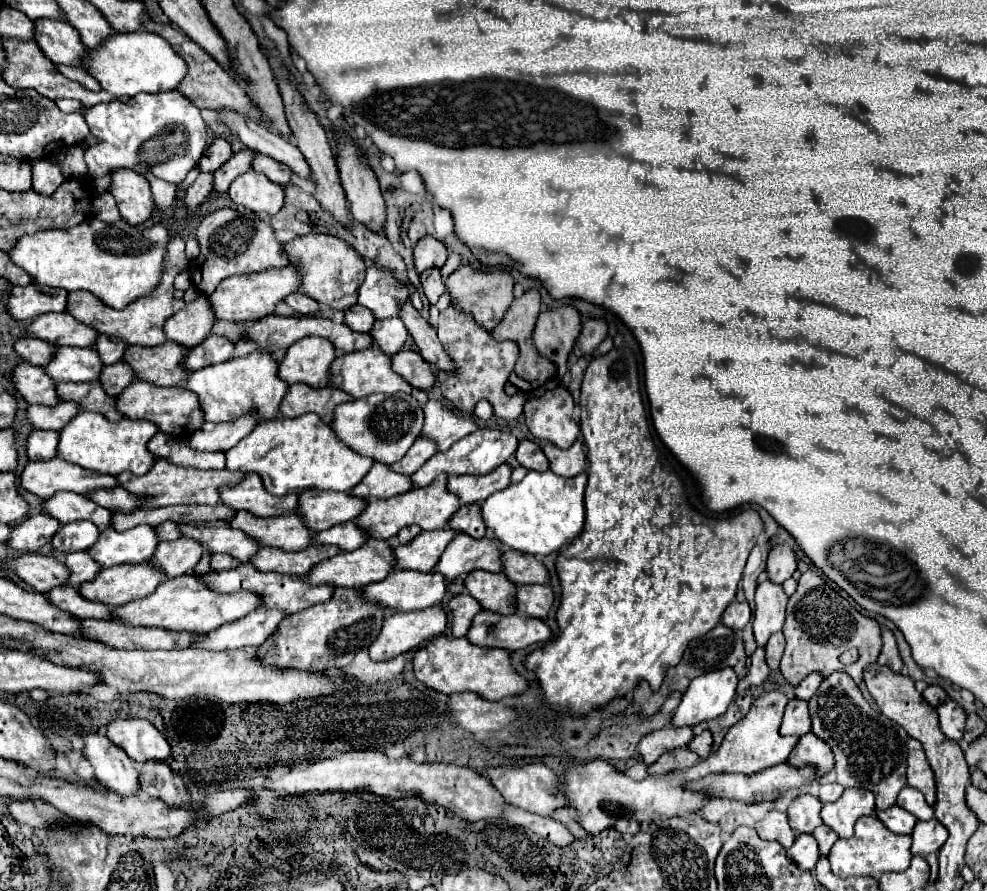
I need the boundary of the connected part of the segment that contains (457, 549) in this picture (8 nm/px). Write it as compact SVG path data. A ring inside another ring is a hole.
M456 535L444 549L432 573L440 573L446 581L452 581L476 569L492 573L500 571L500 551L496 551L496 541L486 537L468 539L468 535Z

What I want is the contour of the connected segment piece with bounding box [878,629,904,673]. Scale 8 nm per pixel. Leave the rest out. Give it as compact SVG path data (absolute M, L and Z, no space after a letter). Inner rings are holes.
M884 629L882 639L884 639L884 647L882 647L882 653L880 653L880 657L878 657L878 665L886 665L886 667L890 667L894 673L900 673L904 663L902 663L900 655L898 655L898 647L896 647L896 639L894 639L892 631Z

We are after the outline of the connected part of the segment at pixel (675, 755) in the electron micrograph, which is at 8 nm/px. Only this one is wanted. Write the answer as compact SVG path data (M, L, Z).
M680 747L676 751L664 753L652 767L648 767L648 773L662 775L662 773L670 773L670 771L684 771L684 769L690 769L696 761L698 761L696 753L692 753L686 747Z

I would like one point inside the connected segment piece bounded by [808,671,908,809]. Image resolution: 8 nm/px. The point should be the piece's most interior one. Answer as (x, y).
(869, 750)

